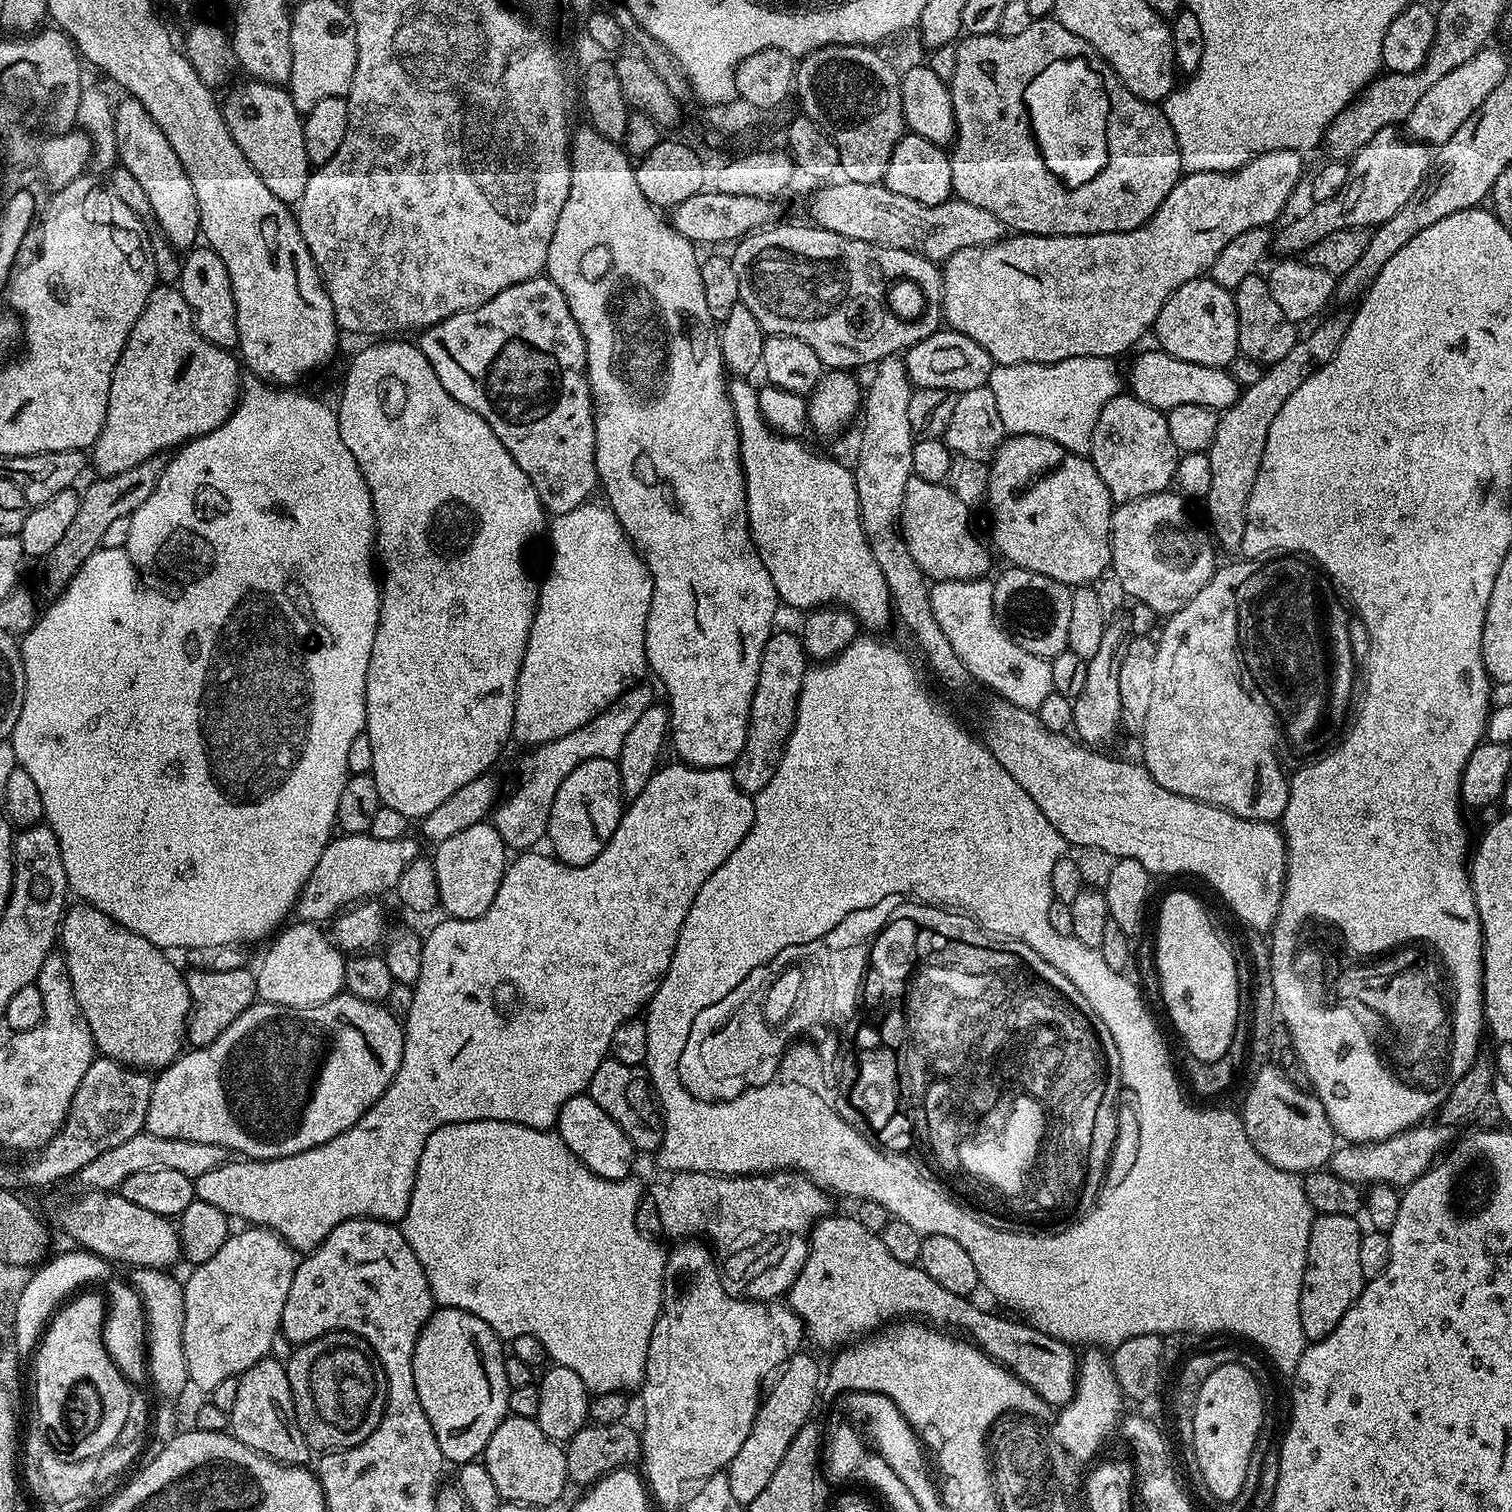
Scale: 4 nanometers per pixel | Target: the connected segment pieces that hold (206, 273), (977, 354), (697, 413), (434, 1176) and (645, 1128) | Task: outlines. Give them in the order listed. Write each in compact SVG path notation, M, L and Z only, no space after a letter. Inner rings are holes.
M196 246L183 257L178 287L190 306L198 334L202 334L202 338L206 338L206 342L214 346L235 349L238 345L238 330L236 329L234 290L230 282L230 274L222 258L218 258L213 248Z
M941 330L930 334L930 338L922 338L922 342L906 349L902 359L916 388L937 388L957 394L985 387L994 367L990 354L986 354L974 338L951 330Z
M577 127L570 137L570 155L572 158L570 194L566 198L566 206L562 206L562 214L558 214L558 226L554 226L554 238L550 242L550 254L548 255L546 275L549 280L554 282L554 286L558 286L558 290L562 290L562 294L570 306L570 314L574 314L574 322L578 322L578 326L582 330L584 341L586 342L586 350L588 351L588 385L592 391L592 413L594 414L594 434L596 435L596 475L598 477L599 487L602 489L602 492L604 488L605 494L608 495L608 500L606 499L607 507L611 508L612 513L618 518L620 525L624 527L624 532L635 546L636 551L644 557L644 564L648 567L652 575L652 601L650 602L650 614L646 618L646 658L648 659L651 675L656 675L664 683L664 692L668 695L666 707L670 713L671 751L673 748L680 755L677 757L683 763L690 764L694 768L728 768L735 764L738 754L742 754L742 746L746 742L748 711L750 710L750 702L754 698L754 690L758 682L758 670L760 669L762 650L766 646L768 639L772 636L774 631L774 625L772 623L776 620L776 607L781 607L782 601L776 595L774 582L770 582L770 574L767 572L766 566L762 566L762 558L753 549L752 537L748 531L748 507L746 506L744 471L740 465L738 426L734 418L732 403L728 397L728 384L726 383L726 379L724 380L724 376L726 377L726 369L724 359L720 353L720 338L717 329L714 327L714 321L710 318L710 310L706 310L706 294L702 294L702 274L700 273L701 257L699 255L696 256L696 252L698 252L697 245L693 244L691 240L686 239L682 234L678 234L678 230L674 230L674 226L665 217L663 220L660 217L663 216L661 209L655 208L650 202L646 202L646 194L642 194L642 190L638 186L638 178L636 177L636 169L633 161L630 159L628 153L624 151L623 147L617 141L602 138L602 134L598 134L592 127L583 127Z
M471 1120L470 1122L462 1122L461 1124L447 1124L438 1130L434 1130L434 1134L430 1134L430 1138L426 1138L426 1146L422 1150L422 1158L418 1162L418 1170L414 1178L414 1190L410 1194L410 1206L406 1210L402 1221L402 1231L406 1242L410 1246L410 1250L414 1250L414 1258L418 1258L418 1262L422 1262L422 1270L426 1274L426 1282L430 1282L433 1301L435 1301L439 1307L461 1308L470 1314L474 1314L478 1318L482 1318L482 1322L486 1322L486 1326L490 1326L490 1330L494 1330L501 1341L504 1342L511 1342L514 1338L518 1338L518 1334L534 1334L534 1338L538 1338L538 1342L542 1342L542 1346L546 1346L549 1357L551 1357L555 1363L566 1366L570 1370L574 1370L574 1374L578 1374L578 1378L582 1378L582 1382L588 1387L589 1393L623 1392L628 1394L631 1393L631 1388L639 1389L644 1383L646 1354L650 1346L650 1334L654 1330L656 1319L660 1317L666 1299L666 1293L664 1293L666 1252L663 1252L650 1237L643 1236L643 1234L640 1233L640 1228L636 1225L636 1211L638 1211L639 1208L640 1184L636 1181L636 1178L607 1180L598 1174L594 1174L569 1150L566 1146L566 1142L555 1131L545 1130L543 1128L527 1128L521 1124L513 1124L511 1120Z
M605 1058L594 1070L594 1078L588 1084L587 1095L591 1096L618 1126L630 1138L633 1149L655 1153L660 1143L664 1141L665 1118L661 1112L661 1105L657 1099L655 1088L649 1080L647 1071L635 1064L623 1064L611 1058Z

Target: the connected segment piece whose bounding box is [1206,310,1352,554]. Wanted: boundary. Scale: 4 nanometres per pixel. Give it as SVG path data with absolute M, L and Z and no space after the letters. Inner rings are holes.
M1336 312L1329 320L1323 320L1319 321L1320 328L1314 329L1309 336L1301 335L1297 339L1286 358L1267 365L1261 371L1258 382L1241 391L1234 406L1219 413L1218 430L1214 430L1214 442L1207 450L1213 479L1210 481L1206 505L1208 520L1212 523L1211 535L1215 543L1228 552L1239 553L1242 546L1242 534L1246 530L1246 506L1254 478L1258 478L1258 466L1262 466L1262 450L1266 450L1270 425L1274 423L1274 418L1278 418L1278 410L1282 410L1286 398L1290 398L1290 394L1294 394L1294 390L1298 390L1306 378L1322 370L1322 366L1334 358L1338 346L1342 346L1342 338L1346 338L1346 330L1350 330L1352 312Z

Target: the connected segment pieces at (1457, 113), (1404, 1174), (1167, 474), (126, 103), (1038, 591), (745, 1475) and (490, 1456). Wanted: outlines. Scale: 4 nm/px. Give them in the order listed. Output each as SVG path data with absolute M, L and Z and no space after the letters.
M1486 46L1476 52L1470 62L1462 62L1462 66L1450 70L1450 74L1445 74L1438 82L1434 82L1434 86L1430 86L1430 90L1426 90L1422 98L1418 98L1418 106L1410 110L1406 121L1407 135L1411 139L1429 146L1445 144L1450 134L1454 134L1454 130L1458 130L1458 126L1462 126L1462 122L1466 122L1470 114L1477 112L1482 102L1490 98L1490 94L1494 94L1502 78L1506 78L1510 61L1504 57L1502 49L1492 47Z
M1421 1123L1417 1127L1406 1129L1405 1132L1387 1136L1385 1140L1345 1143L1333 1152L1330 1171L1338 1178L1346 1178L1346 1182L1357 1186L1386 1184L1397 1190L1409 1188L1437 1163L1441 1153L1453 1143L1453 1129L1447 1123L1432 1123Z
M1131 394L1110 398L1102 406L1092 431L1090 459L1102 482L1106 482L1113 501L1141 500L1156 492L1169 491L1176 478L1178 453L1174 438L1170 438L1167 415Z
M129 95L123 99L114 108L119 163L130 170L130 174L134 174L134 178L142 185L142 191L154 210L154 218L173 248L191 249L201 235L198 198L194 198L194 186L190 186L190 178L186 170L182 170L178 154L174 154L170 142L166 142L166 134L158 130L158 122L146 114L146 106Z
M1015 566L1005 569L1000 577L992 580L992 605L1004 631L1022 650L1035 656L1051 658L1067 652L1073 589L1062 582L1054 582L1054 578L1046 578L1046 574L1034 574L1034 570Z
M796 1352L779 1369L775 1377L776 1385L772 1389L769 1387L761 1399L754 1426L746 1442L742 1442L742 1450L738 1450L738 1454L734 1454L728 1463L726 1475L730 1482L730 1494L734 1494L736 1501L742 1505L754 1502L754 1498L766 1490L770 1478L774 1478L774 1470L778 1470L778 1462L782 1462L790 1442L794 1442L794 1434L798 1434L798 1430L802 1430L802 1426L813 1419L812 1411L816 1408L820 1388L822 1392L822 1368L820 1372L819 1362L807 1356L806 1352Z
M505 1416L486 1446L482 1463L490 1470L490 1479L498 1486L504 1502L547 1506L563 1496L570 1484L565 1449L557 1441L546 1438L535 1419Z

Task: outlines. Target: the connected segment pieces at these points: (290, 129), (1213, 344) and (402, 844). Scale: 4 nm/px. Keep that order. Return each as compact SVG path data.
M253 79L247 83L238 85L229 94L228 101L223 101L224 121L234 142L238 142L238 150L246 154L246 162L254 166L258 178L266 182L270 194L284 204L295 205L302 194L306 194L306 182L310 175L302 114L294 106L287 87Z
M1211 278L1186 282L1166 298L1154 325L1154 336L1155 332L1157 345L1174 358L1182 358L1182 362L1228 368L1240 350L1235 295Z
M340 834L329 840L326 850L322 850L322 858L318 858L318 866L314 866L314 874L310 874L306 886L296 900L295 919L319 925L322 920L331 921L337 914L361 902L380 898L383 892L391 893L396 887L398 878L402 878L402 870L406 870L406 866L410 866L410 862L414 862L421 855L421 841L412 839L382 842L382 838L374 838L367 834Z

